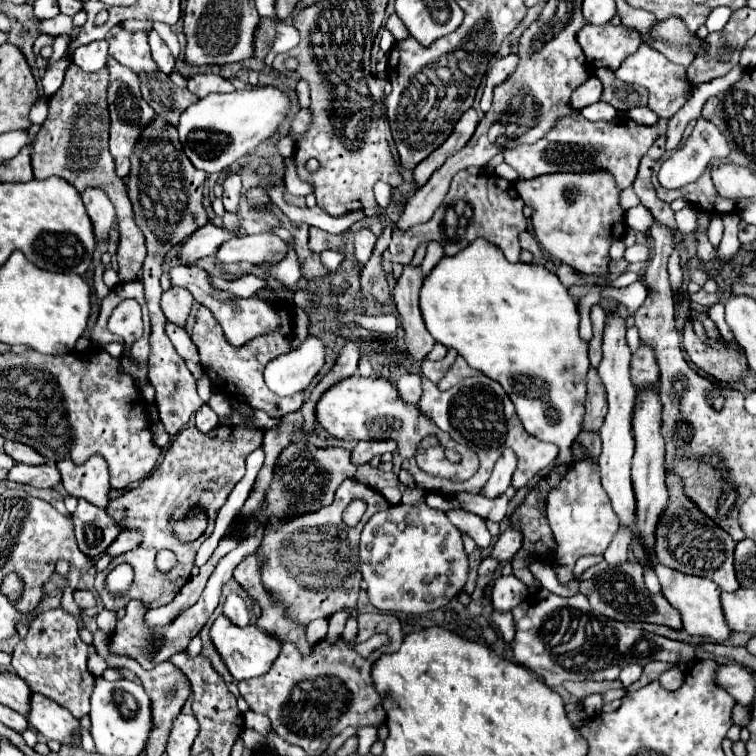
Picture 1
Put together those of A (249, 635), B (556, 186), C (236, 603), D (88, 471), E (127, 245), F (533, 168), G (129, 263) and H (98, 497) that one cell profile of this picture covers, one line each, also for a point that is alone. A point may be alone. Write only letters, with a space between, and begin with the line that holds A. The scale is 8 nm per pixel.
A
B
C
D H
E G
F

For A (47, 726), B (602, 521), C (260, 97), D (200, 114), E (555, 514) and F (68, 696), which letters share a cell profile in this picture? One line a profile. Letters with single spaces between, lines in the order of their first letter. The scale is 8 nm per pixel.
A
B E
C D
F

